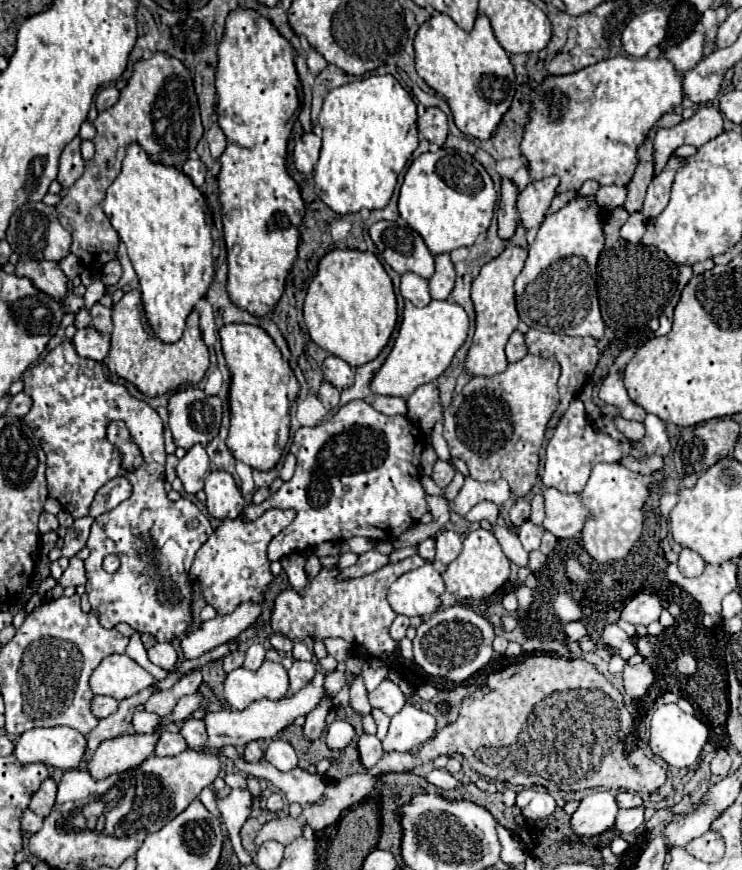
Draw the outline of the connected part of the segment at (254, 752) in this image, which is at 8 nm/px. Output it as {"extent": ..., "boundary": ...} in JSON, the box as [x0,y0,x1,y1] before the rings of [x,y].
{"extent":[244,740,264,762],"boundary":[[[252,740],[252,742],[246,744],[244,758],[246,758],[248,762],[258,762],[260,758],[264,758],[264,752],[262,752],[262,748],[260,748],[260,744],[258,744],[256,740]]]}

